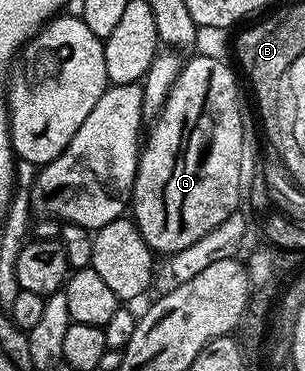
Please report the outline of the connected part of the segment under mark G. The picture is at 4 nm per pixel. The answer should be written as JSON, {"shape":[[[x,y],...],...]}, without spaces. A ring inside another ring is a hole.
{"shape":[[[199,54],[196,58],[187,58],[183,63],[183,70],[177,76],[177,80],[157,116],[157,120],[150,123],[148,130],[151,131],[148,134],[146,131],[145,141],[139,152],[139,167],[135,173],[135,183],[131,189],[129,214],[136,228],[141,232],[145,244],[156,255],[170,256],[189,248],[189,244],[197,244],[197,240],[201,240],[201,236],[213,232],[213,228],[217,228],[228,216],[240,209],[239,189],[242,186],[244,189],[245,186],[245,178],[243,182],[243,114],[239,111],[239,86],[235,83],[236,71],[232,70],[221,59],[210,58],[207,54]]]}

